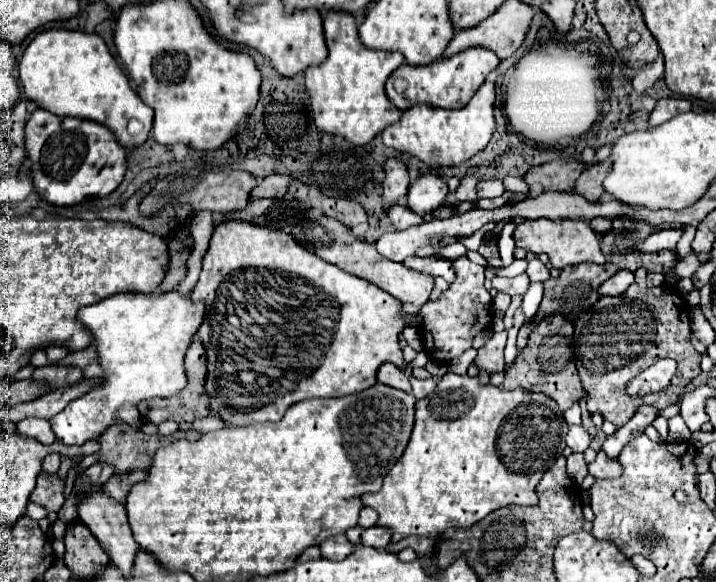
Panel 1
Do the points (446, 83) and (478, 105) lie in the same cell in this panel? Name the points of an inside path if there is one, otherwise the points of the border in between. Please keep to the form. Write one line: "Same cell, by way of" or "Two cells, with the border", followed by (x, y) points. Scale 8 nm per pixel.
Two cells, with the border (402, 111), (415, 106), (415, 104), (422, 103), (446, 109), (463, 108), (473, 98), (479, 86), (489, 77)

